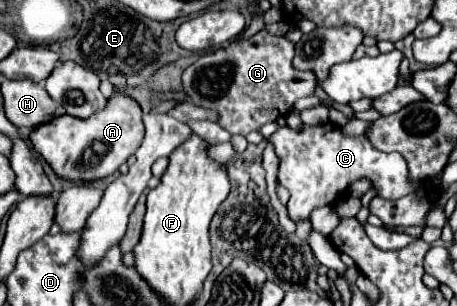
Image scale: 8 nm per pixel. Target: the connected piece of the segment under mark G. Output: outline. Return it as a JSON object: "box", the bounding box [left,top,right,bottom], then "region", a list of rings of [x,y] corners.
{"box":[183,30,319,136],"region":[[[259,30],[255,36],[243,42],[231,42],[227,48],[219,48],[215,52],[201,54],[199,60],[183,72],[183,90],[197,106],[217,110],[221,116],[219,124],[227,132],[245,136],[257,130],[259,126],[273,122],[277,116],[285,114],[287,110],[291,110],[297,98],[311,96],[315,86],[319,86],[313,72],[301,72],[291,66],[293,56],[295,56],[295,44],[291,40],[287,40],[285,36],[273,36],[267,30]]]}

